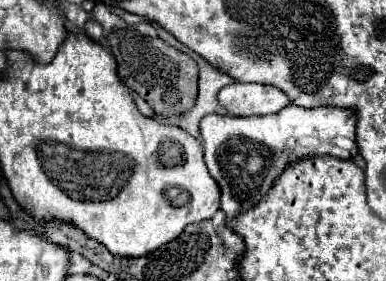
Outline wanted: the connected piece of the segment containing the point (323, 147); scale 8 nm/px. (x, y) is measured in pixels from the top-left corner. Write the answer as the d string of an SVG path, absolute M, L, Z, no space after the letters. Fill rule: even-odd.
M289 104L277 114L231 118L223 114L209 114L201 120L201 142L205 150L205 164L209 174L221 188L221 210L227 216L251 208L269 190L269 184L281 174L287 162L299 160L307 154L331 154L337 158L353 158L357 112L353 108L319 106L299 108ZM247 142L247 144L243 144ZM247 146L247 154L245 154Z

